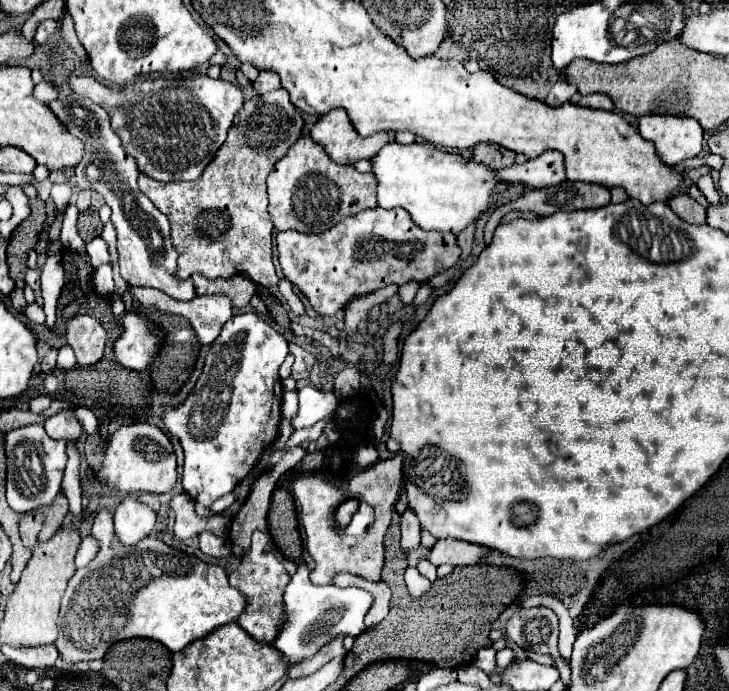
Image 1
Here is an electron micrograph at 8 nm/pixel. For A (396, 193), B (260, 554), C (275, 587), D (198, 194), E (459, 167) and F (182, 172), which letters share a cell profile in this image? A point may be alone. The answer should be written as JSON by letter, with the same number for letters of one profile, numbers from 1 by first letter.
{"A":1,"B":2,"C":2,"D":3,"E":1,"F":4}

